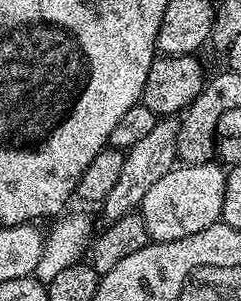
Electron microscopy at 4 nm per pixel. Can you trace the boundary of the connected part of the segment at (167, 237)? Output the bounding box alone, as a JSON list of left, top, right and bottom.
[138,163,225,242]

